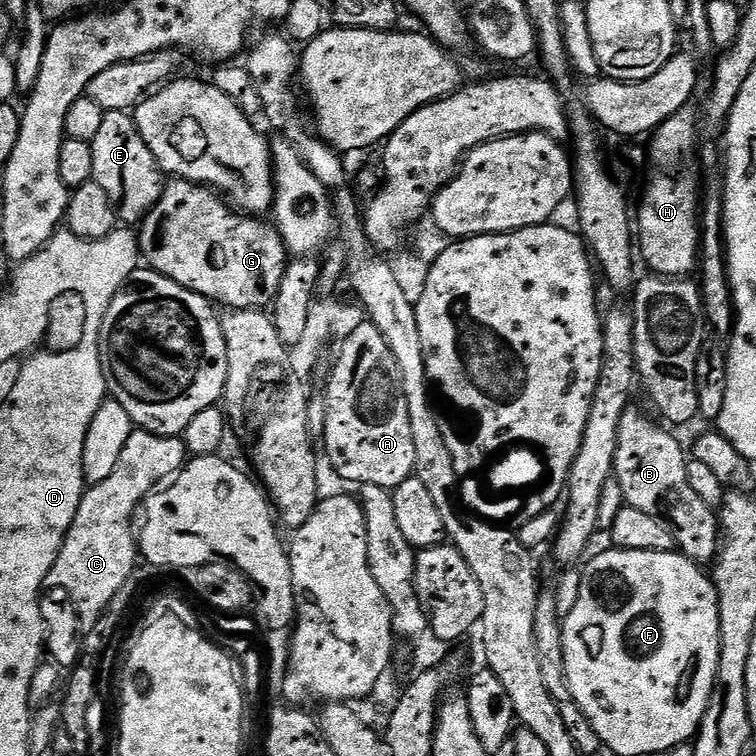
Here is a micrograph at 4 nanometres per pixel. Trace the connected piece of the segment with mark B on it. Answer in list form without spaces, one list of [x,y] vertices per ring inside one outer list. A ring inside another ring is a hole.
[[[636,406],[622,414],[622,422],[618,422],[618,450],[612,467],[614,477],[622,488],[627,507],[650,514],[650,518],[674,538],[676,548],[689,560],[701,566],[711,565],[718,551],[717,513],[690,487],[685,445],[683,448],[667,432],[669,429],[660,424],[639,412]]]

